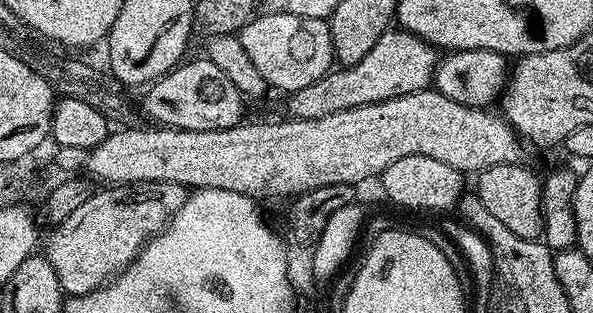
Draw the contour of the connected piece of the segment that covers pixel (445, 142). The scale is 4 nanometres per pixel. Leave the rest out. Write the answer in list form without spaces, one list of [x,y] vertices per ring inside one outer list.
[[[427,90],[425,92],[404,94],[400,98],[392,98],[391,100],[376,102],[368,106],[356,106],[348,110],[340,110],[327,116],[318,116],[315,120],[285,118],[286,120],[278,120],[275,124],[249,124],[249,122],[243,122],[237,124],[234,128],[221,128],[211,132],[189,132],[188,130],[165,126],[126,128],[123,132],[118,132],[118,130],[111,131],[110,135],[104,138],[104,142],[100,142],[100,146],[89,149],[88,172],[95,181],[97,181],[96,179],[103,180],[101,183],[106,186],[129,186],[132,184],[164,182],[165,184],[180,184],[190,190],[197,190],[199,188],[232,190],[236,194],[244,194],[245,196],[255,198],[261,198],[261,196],[287,196],[287,198],[293,198],[301,196],[302,193],[308,190],[316,190],[320,186],[332,186],[333,184],[353,184],[358,186],[361,185],[361,180],[370,180],[373,176],[374,179],[381,177],[383,170],[388,166],[392,166],[392,162],[400,162],[400,158],[408,158],[409,156],[436,158],[436,162],[444,162],[444,166],[452,166],[457,172],[477,174],[484,171],[488,166],[516,164],[523,159],[522,147],[524,147],[524,144],[518,133],[506,123],[501,115],[495,114],[495,116],[492,116],[489,112],[480,108],[469,108],[460,102],[452,102],[452,98],[444,98],[444,94],[440,94],[437,90]]]

